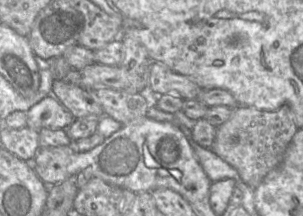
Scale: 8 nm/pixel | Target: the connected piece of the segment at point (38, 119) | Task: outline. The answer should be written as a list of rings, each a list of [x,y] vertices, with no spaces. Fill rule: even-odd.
[[[49,95],[26,112],[27,127],[40,131],[43,128],[66,129],[75,119],[57,98]]]

